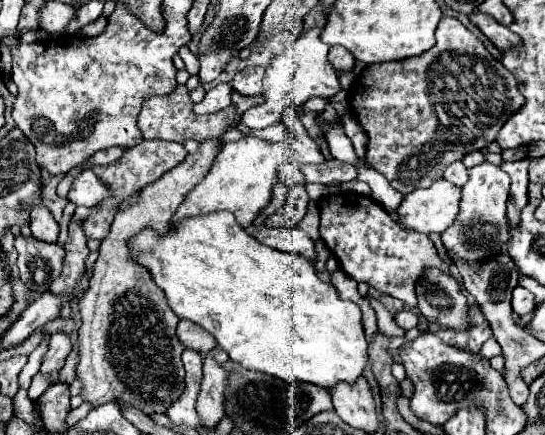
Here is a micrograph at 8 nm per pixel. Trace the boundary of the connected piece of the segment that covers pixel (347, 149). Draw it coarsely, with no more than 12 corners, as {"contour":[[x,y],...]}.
{"contour":[[327,124],[323,136],[331,154],[345,164],[359,164],[341,124]]}

